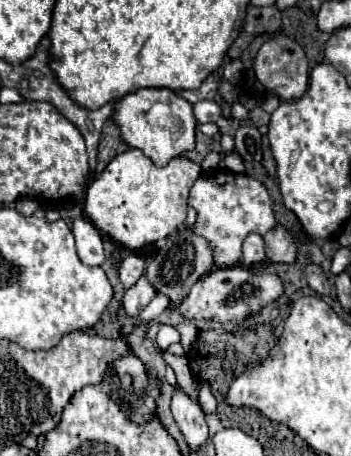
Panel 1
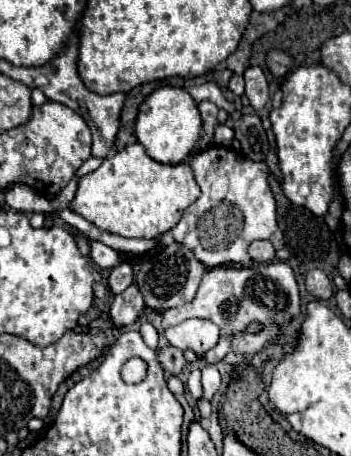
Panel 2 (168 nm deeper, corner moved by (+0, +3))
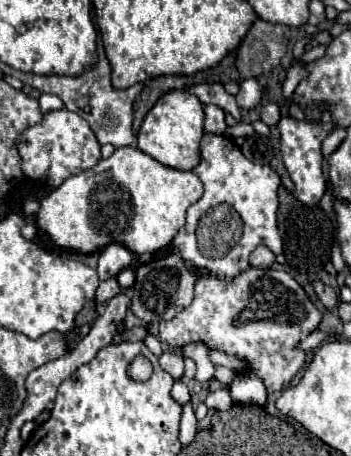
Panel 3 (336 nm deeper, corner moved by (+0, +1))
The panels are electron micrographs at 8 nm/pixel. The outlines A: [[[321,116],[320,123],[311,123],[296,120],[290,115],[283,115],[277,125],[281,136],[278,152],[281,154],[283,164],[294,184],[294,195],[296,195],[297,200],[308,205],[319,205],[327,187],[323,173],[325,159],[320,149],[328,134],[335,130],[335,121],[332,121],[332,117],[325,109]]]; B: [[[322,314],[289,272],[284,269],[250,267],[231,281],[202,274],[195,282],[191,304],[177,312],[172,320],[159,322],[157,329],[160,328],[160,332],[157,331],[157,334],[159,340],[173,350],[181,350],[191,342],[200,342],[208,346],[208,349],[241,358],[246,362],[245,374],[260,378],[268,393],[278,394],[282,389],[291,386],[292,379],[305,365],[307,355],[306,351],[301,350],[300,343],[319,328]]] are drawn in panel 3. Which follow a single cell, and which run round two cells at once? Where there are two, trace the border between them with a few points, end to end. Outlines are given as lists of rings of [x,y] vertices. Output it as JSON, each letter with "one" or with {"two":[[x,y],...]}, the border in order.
{"A":"one","B":"one"}

